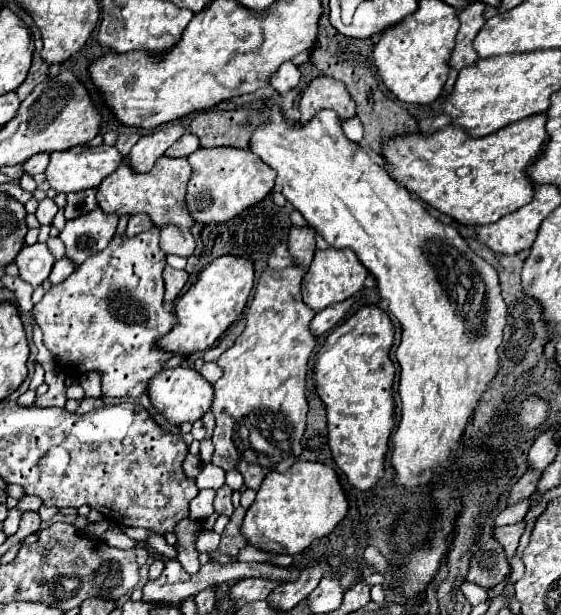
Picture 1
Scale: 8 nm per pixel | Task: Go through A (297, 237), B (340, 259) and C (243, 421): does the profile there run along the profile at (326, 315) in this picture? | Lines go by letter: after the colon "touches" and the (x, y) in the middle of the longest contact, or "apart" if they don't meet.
A: apart
B: touches (337, 302)
C: touches (309, 325)

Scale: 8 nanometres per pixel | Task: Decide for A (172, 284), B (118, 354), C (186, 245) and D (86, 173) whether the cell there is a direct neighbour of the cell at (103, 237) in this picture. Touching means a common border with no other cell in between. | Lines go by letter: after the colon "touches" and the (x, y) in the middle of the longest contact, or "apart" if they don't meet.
A: apart
B: touches (96, 252)
C: apart
D: apart

